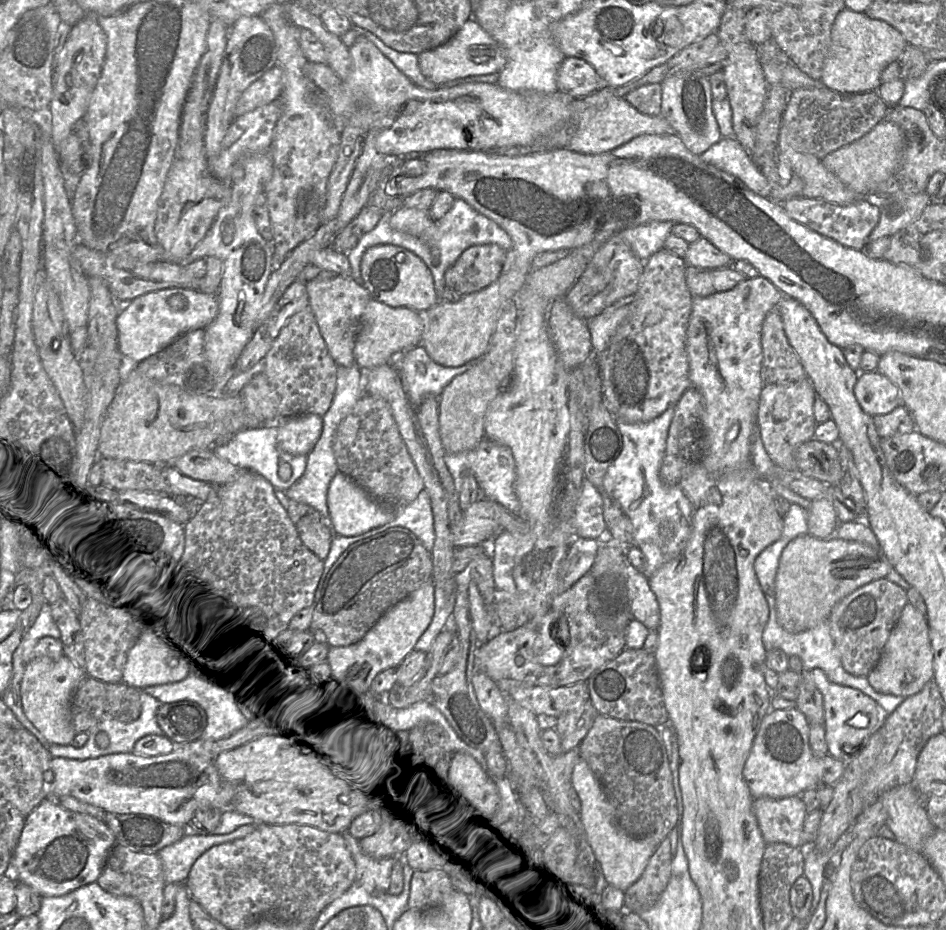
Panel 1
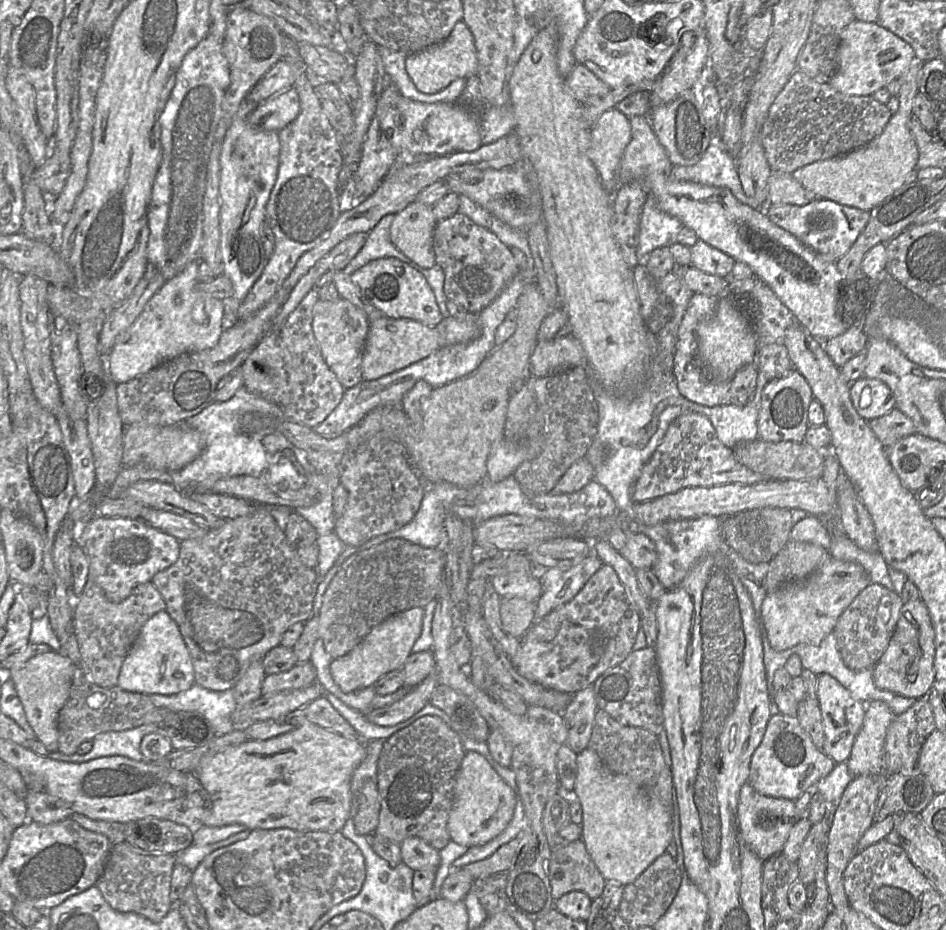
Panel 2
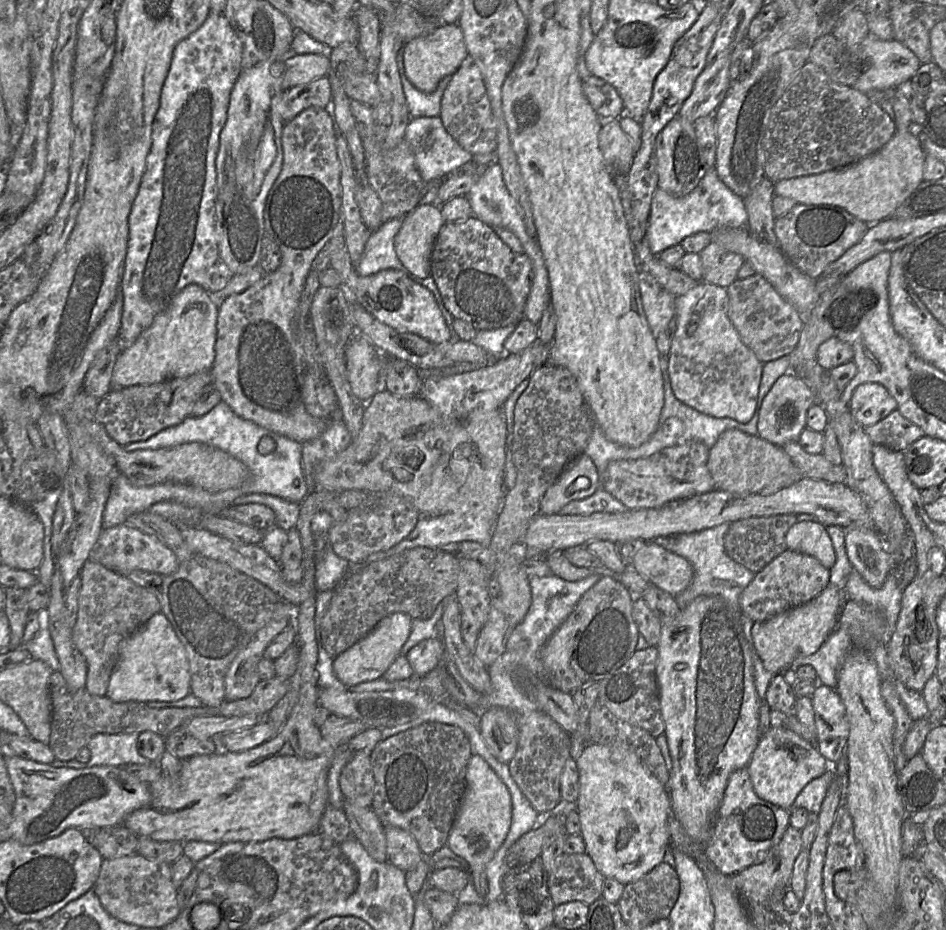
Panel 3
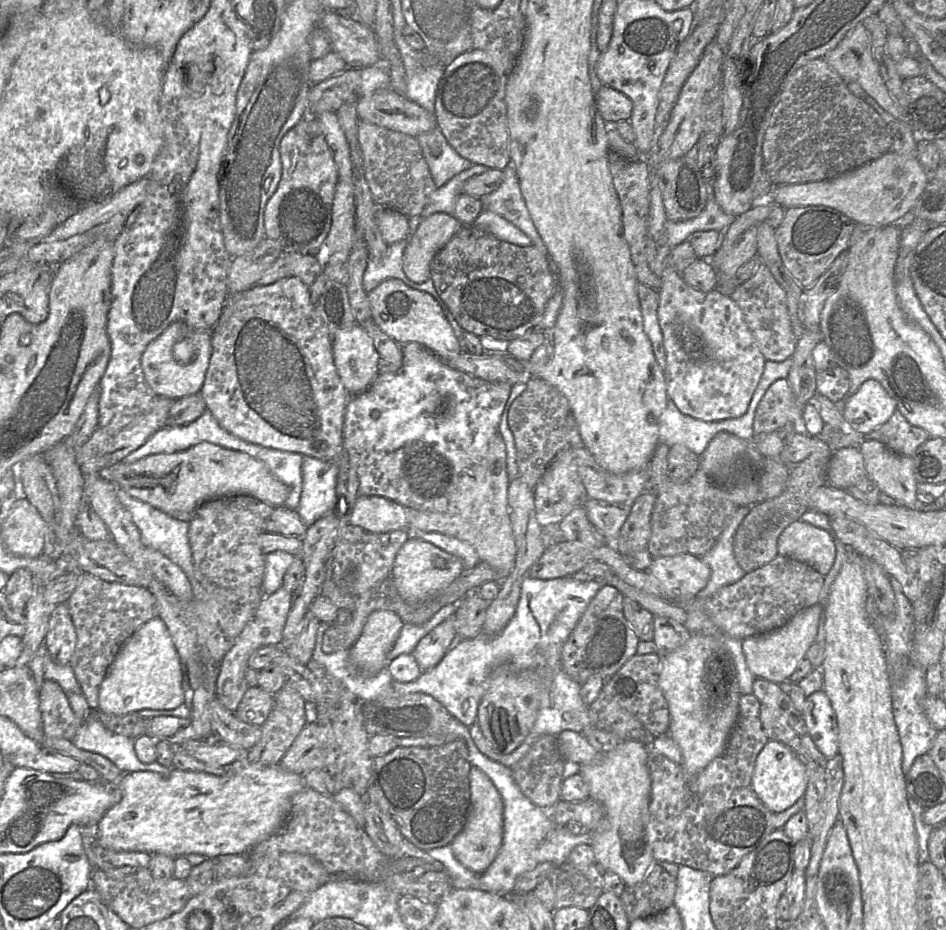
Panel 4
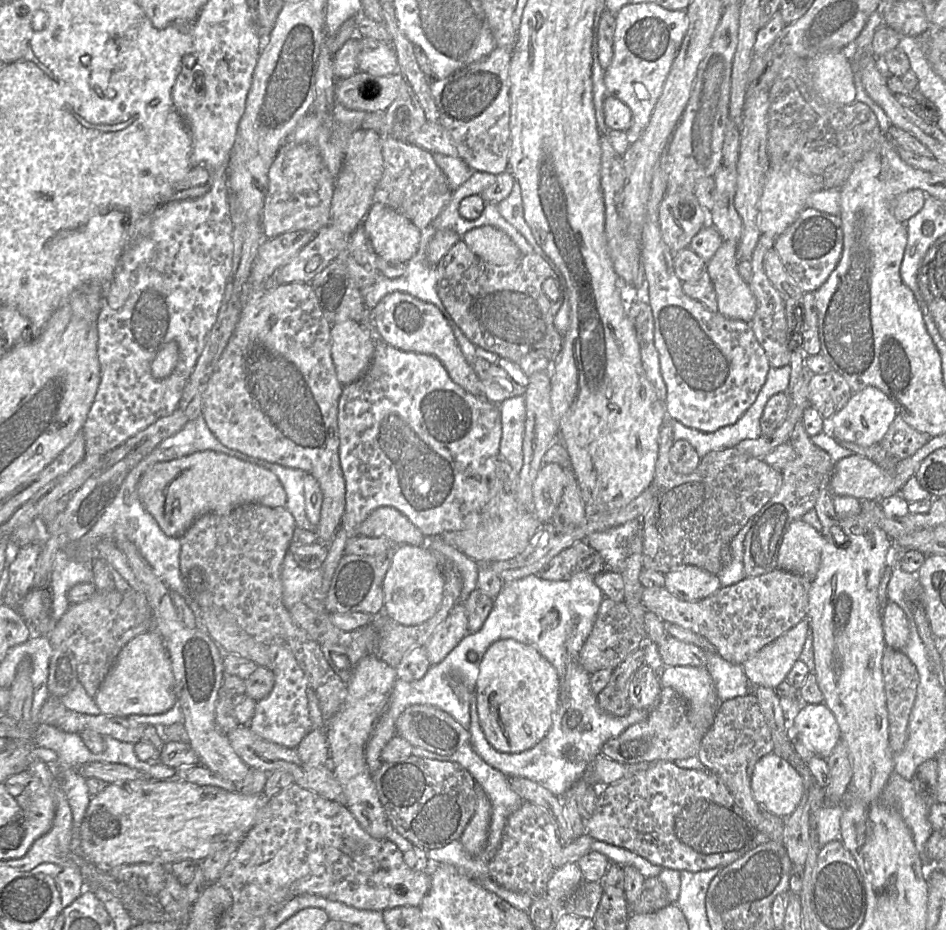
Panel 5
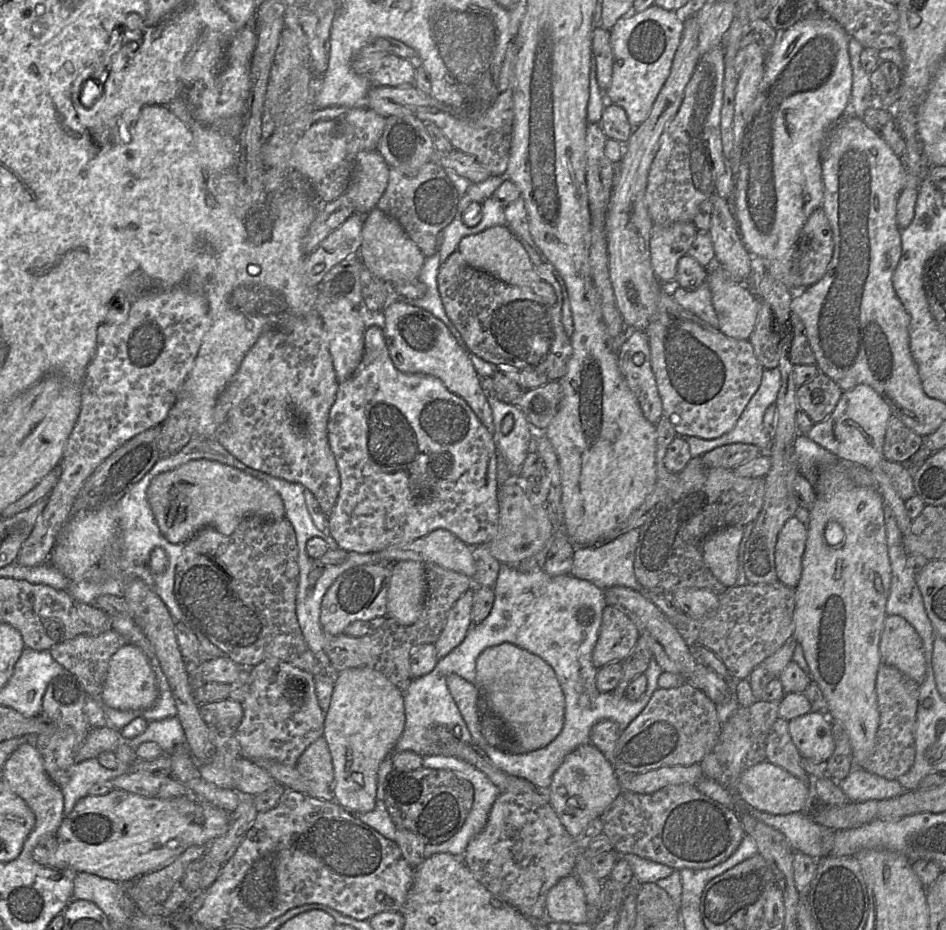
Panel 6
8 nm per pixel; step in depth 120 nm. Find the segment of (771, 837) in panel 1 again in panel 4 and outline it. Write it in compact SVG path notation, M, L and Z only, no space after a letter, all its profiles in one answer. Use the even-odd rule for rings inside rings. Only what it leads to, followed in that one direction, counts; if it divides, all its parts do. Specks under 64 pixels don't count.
M650 751L648 769L651 778L649 819L646 839L655 861L667 861L706 871L713 877L728 874L774 830L774 815L751 786L744 786L733 762L724 755L712 760L695 776L688 776L680 764Z

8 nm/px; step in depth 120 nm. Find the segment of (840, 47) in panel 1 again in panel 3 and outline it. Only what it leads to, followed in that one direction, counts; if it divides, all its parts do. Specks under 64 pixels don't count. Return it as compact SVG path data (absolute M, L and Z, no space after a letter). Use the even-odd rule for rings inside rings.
M869 34L862 43L864 70L852 86L866 93L869 90L892 90L900 83L910 80L921 66L918 57L896 39L881 40Z

